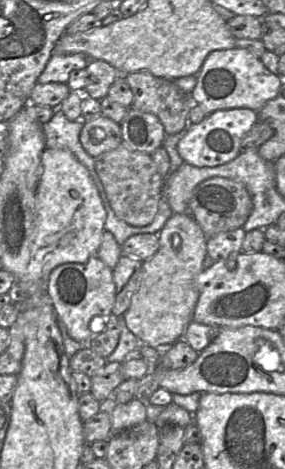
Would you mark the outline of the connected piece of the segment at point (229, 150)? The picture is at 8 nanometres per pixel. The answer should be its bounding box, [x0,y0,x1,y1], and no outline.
[178,108,258,167]

